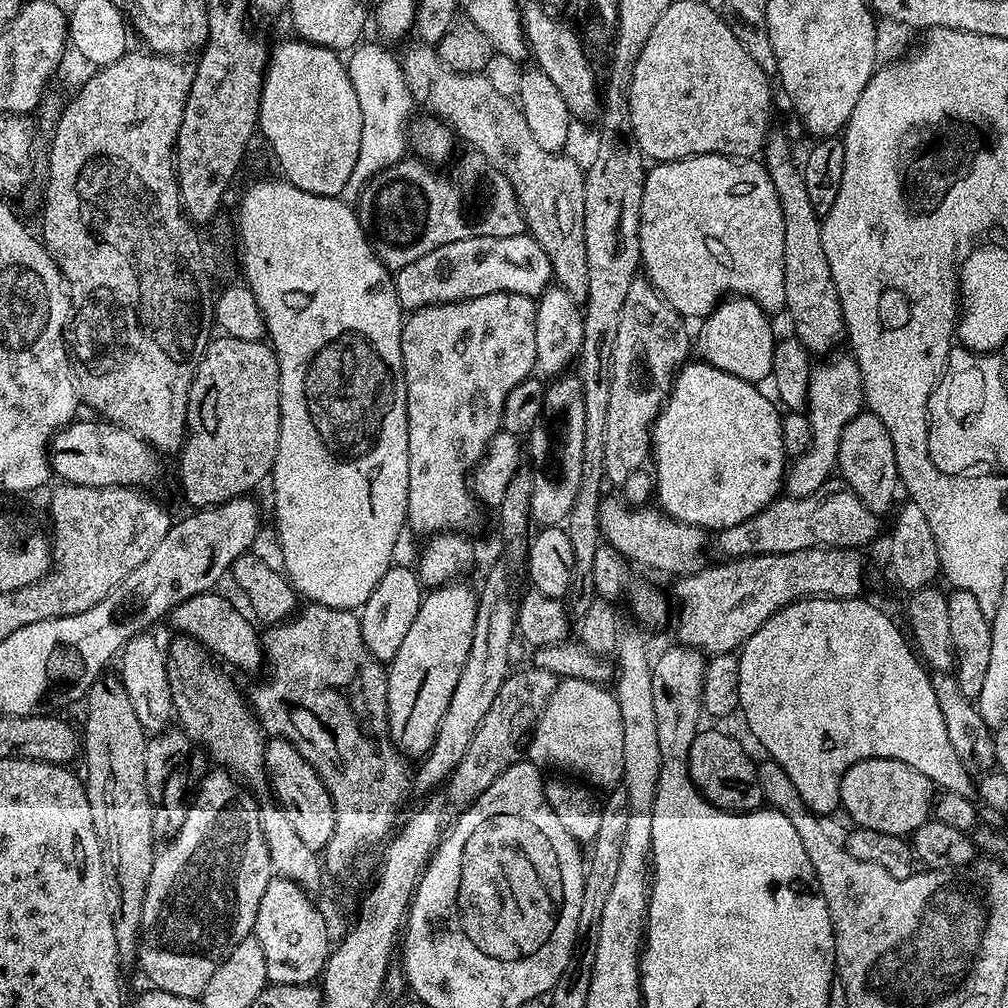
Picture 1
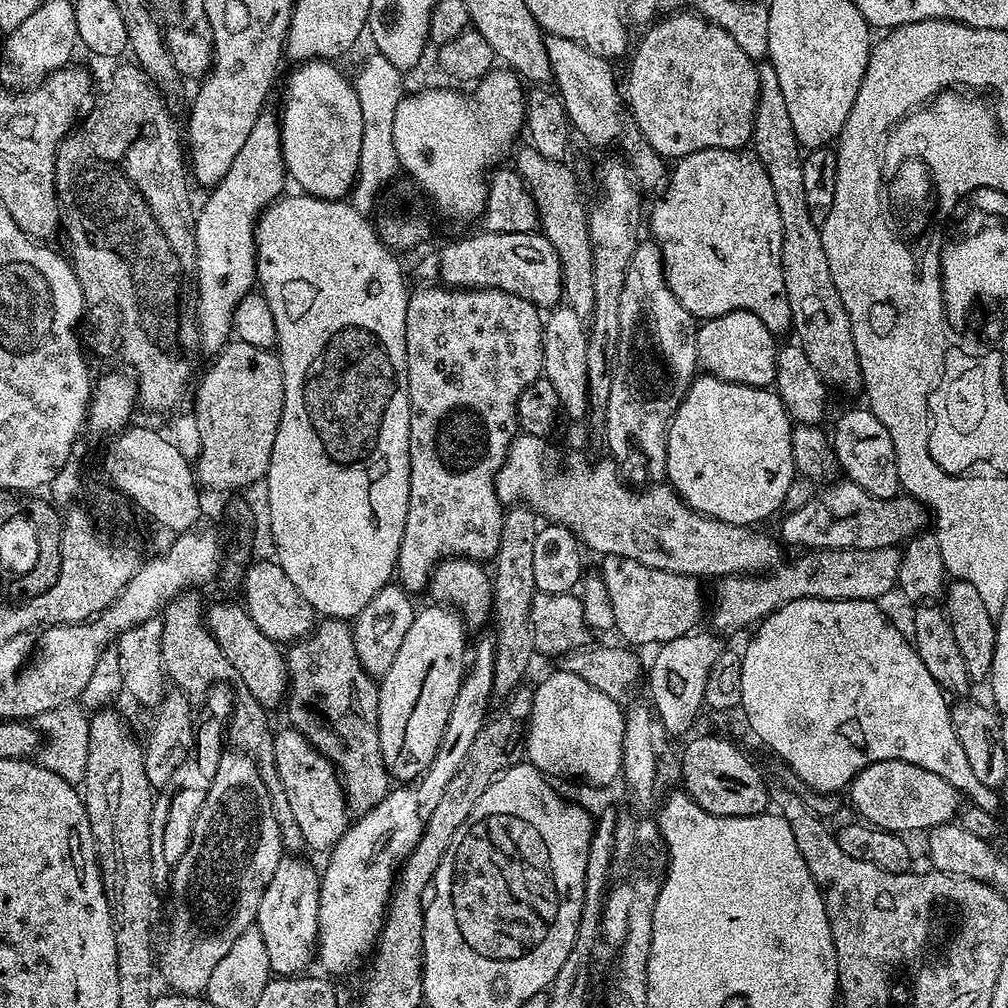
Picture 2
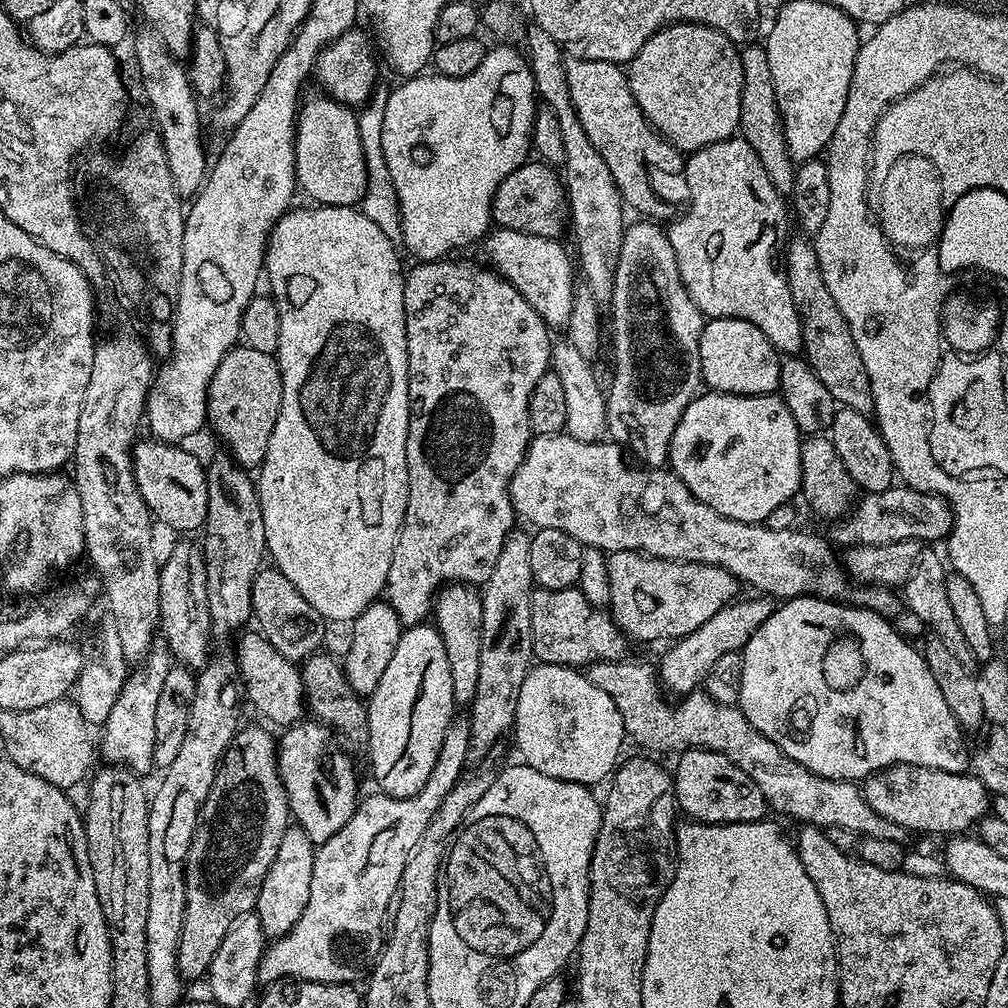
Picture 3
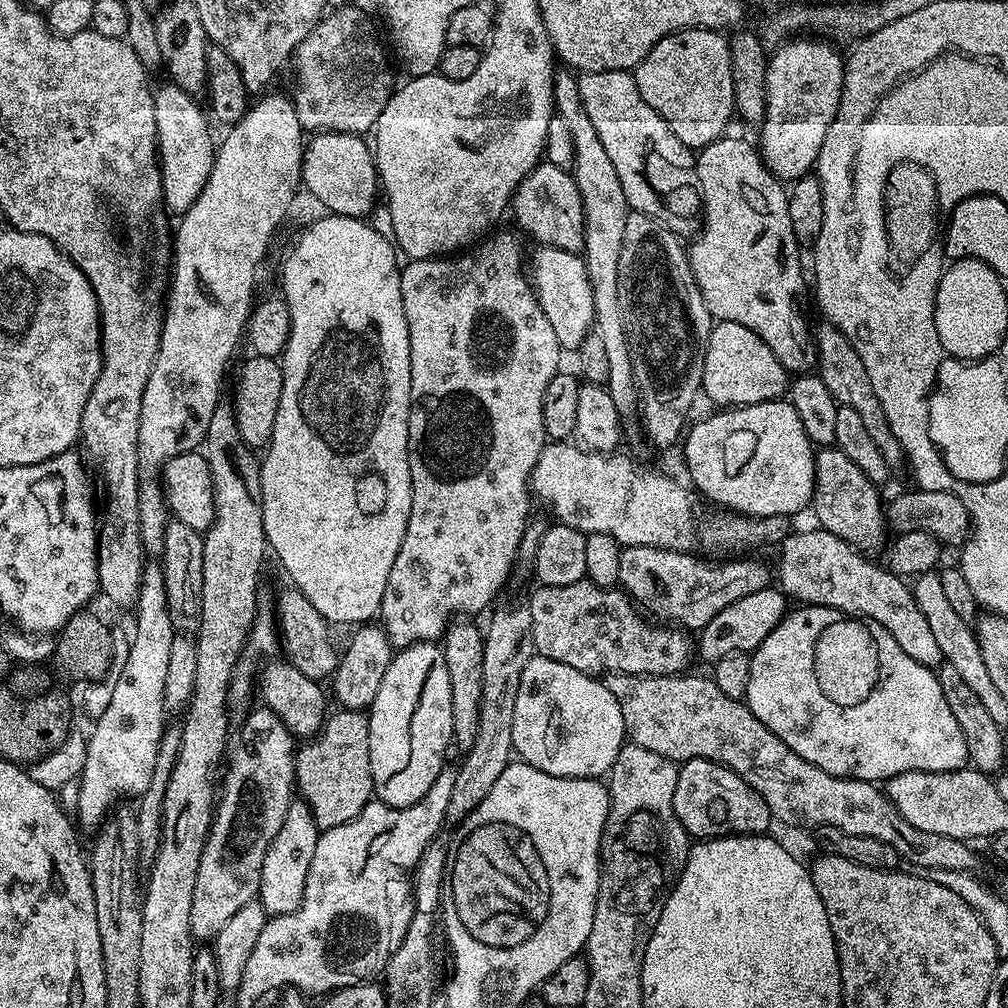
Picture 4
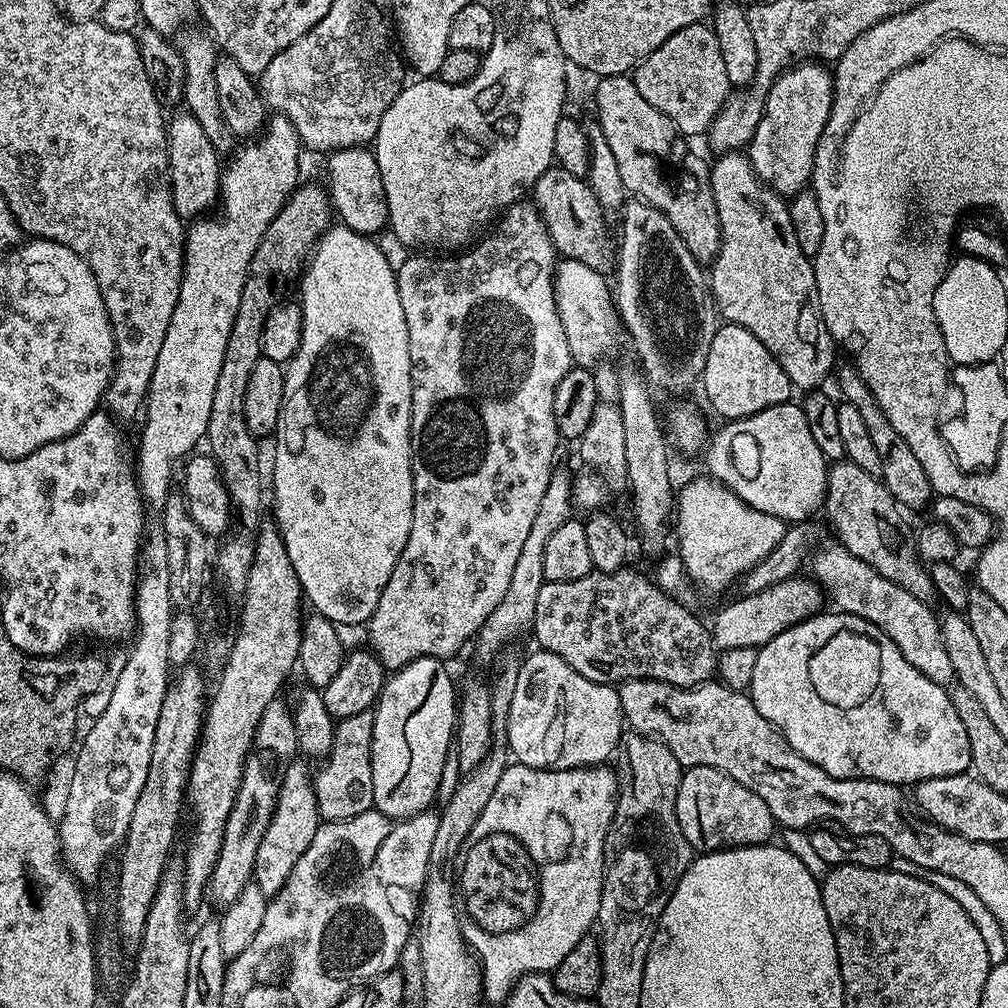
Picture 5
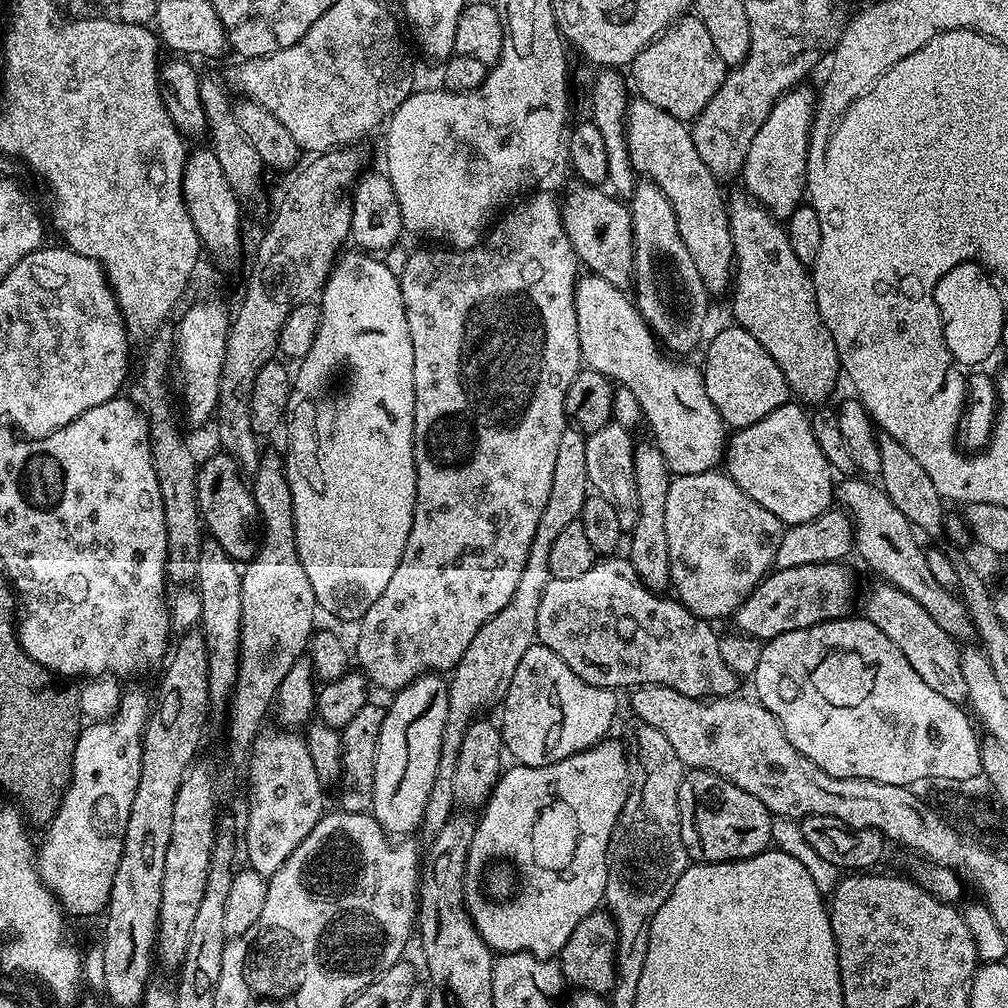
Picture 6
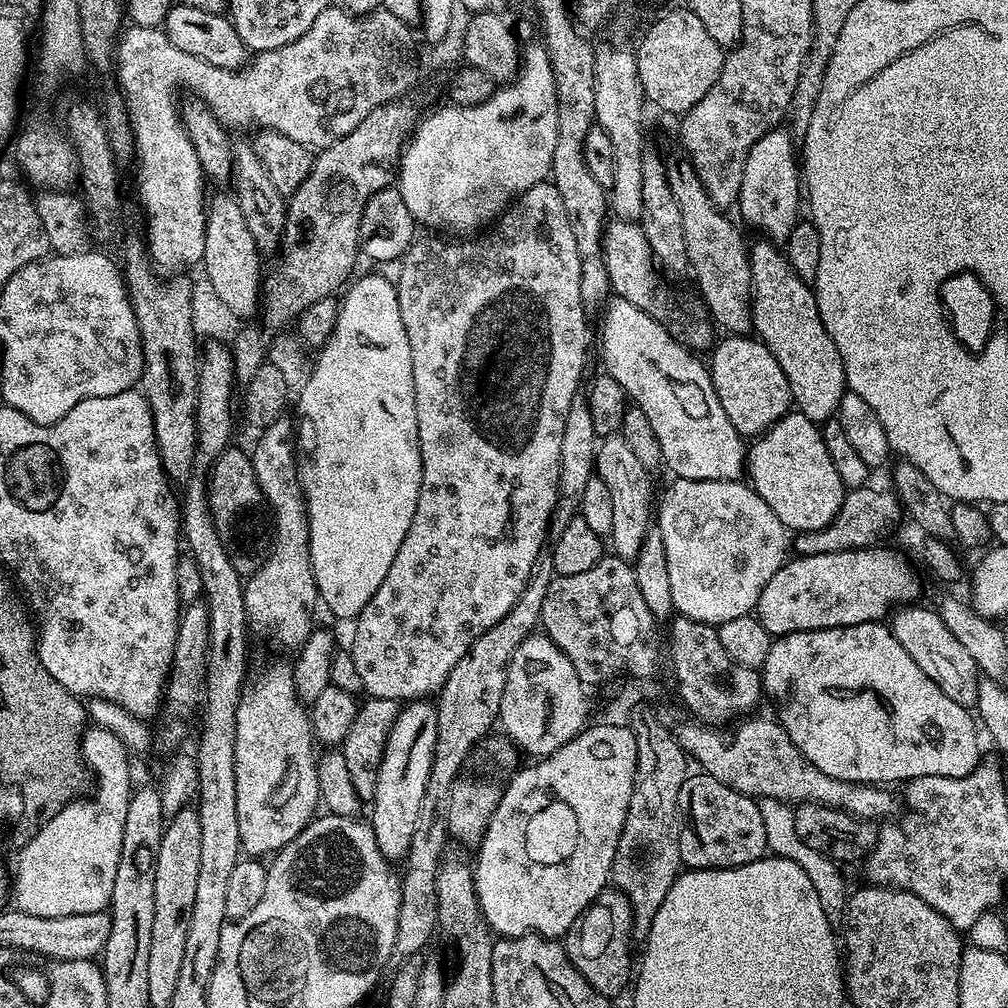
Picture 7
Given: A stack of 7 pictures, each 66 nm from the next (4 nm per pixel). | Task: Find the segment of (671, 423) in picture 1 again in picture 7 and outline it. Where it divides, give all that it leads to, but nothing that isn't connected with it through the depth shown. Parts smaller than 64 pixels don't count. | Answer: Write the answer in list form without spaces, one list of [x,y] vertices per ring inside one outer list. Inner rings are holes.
[[[795,410],[751,441],[746,452],[746,476],[766,506],[796,534],[825,528],[844,501],[846,489],[826,450],[823,431],[817,421]]]

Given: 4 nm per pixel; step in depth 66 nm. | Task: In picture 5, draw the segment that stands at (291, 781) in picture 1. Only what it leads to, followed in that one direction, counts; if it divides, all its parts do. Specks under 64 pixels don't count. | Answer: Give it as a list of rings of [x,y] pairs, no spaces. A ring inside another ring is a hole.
[[[369,710],[337,723],[332,749],[321,763],[325,764],[317,772],[315,769],[312,781],[321,821],[349,820],[363,812],[373,811],[372,739],[375,717],[375,711]]]

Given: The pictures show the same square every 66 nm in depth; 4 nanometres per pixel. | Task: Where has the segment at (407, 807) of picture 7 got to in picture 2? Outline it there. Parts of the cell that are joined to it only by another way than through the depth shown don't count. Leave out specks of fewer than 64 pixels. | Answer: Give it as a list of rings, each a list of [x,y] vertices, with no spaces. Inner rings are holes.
[[[431,606],[415,613],[406,638],[402,638],[402,647],[390,665],[390,670],[379,681],[378,698],[378,738],[382,746],[382,758],[389,777],[396,782],[417,780],[434,762],[438,746],[442,742],[442,730],[446,730],[446,718],[450,718],[450,706],[458,698],[460,683],[466,671],[466,648],[464,635],[466,629],[459,612],[447,606]]]

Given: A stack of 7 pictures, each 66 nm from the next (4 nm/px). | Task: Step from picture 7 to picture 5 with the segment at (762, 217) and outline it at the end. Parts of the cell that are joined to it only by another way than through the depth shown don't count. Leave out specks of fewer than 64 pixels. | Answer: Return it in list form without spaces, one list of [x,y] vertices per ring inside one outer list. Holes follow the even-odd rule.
[[[797,62],[777,76],[764,100],[764,113],[758,122],[758,130],[754,130],[754,138],[746,149],[747,158],[760,181],[785,198],[805,191],[812,179],[814,150],[818,146],[818,138],[822,138],[822,126],[826,126],[826,118],[830,118],[832,101],[832,72],[824,68],[827,67],[820,62]]]

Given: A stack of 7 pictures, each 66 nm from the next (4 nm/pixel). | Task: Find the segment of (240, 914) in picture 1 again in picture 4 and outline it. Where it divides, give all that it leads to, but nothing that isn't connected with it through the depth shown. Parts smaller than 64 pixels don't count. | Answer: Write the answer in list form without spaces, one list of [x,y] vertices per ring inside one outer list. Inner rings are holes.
[[[257,706],[244,720],[240,728],[240,741],[231,749],[232,765],[224,776],[224,785],[219,785],[218,799],[214,804],[212,825],[208,831],[208,840],[204,843],[202,858],[198,862],[198,878],[194,882],[194,902],[190,910],[192,934],[197,941],[208,942],[215,938],[246,906],[246,902],[257,899],[262,878],[262,866],[266,858],[266,850],[272,839],[282,830],[282,822],[286,818],[286,810],[294,799],[294,785],[296,782],[296,754],[297,741],[286,730],[282,718],[274,714],[274,710]]]

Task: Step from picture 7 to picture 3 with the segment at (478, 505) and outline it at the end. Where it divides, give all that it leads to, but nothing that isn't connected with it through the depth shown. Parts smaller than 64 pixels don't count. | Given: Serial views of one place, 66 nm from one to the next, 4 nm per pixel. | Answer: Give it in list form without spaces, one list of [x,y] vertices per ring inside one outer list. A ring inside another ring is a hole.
[[[445,258],[420,262],[415,265],[417,268],[412,273],[409,271],[404,277],[404,321],[408,351],[408,437],[406,438],[408,501],[404,524],[400,528],[398,542],[390,558],[390,574],[386,585],[387,603],[391,604],[398,614],[401,625],[404,626],[423,624],[429,619],[436,594],[445,584],[455,582],[480,586],[490,578],[491,571],[494,570],[498,556],[502,552],[503,542],[514,528],[512,520],[517,519],[508,487],[512,475],[524,461],[524,455],[528,453],[528,445],[531,444],[534,435],[528,409],[530,394],[534,386],[538,386],[538,378],[542,378],[542,374],[549,371],[552,362],[554,340],[553,337],[548,337],[550,329],[544,323],[544,319],[536,313],[534,306],[530,306],[530,302],[526,302],[526,298],[518,294],[516,287],[495,270],[489,270],[487,267],[479,268],[476,264],[455,264],[454,261],[455,259]]]

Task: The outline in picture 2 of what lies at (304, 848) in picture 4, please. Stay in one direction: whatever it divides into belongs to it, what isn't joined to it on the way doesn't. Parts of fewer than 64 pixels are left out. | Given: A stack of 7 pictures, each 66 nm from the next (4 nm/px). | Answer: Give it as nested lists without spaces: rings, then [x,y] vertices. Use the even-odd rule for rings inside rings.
[[[285,854],[274,870],[274,878],[258,902],[254,927],[266,942],[266,954],[276,976],[298,976],[309,971],[308,963],[316,956],[316,931],[318,930],[318,902],[320,901],[320,872],[312,869],[296,854]]]

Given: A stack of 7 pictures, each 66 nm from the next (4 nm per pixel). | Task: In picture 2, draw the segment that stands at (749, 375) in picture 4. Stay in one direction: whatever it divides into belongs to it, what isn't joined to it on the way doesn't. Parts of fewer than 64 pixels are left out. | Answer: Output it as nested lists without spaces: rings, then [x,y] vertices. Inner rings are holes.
[[[731,312],[705,320],[695,329],[696,362],[707,375],[751,388],[768,388],[776,378],[777,337],[749,312]]]

